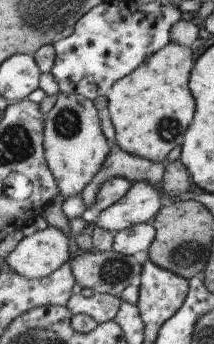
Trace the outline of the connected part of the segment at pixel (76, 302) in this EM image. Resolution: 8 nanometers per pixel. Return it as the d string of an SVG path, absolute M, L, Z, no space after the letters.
M94 293L86 298L78 294L69 299L67 308L73 315L92 316L100 325L107 321L115 321L121 303L122 300L113 295Z

